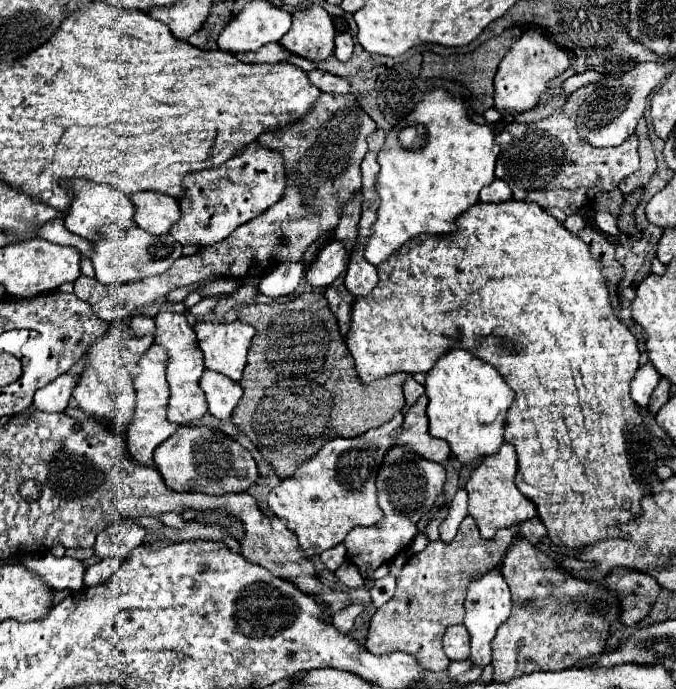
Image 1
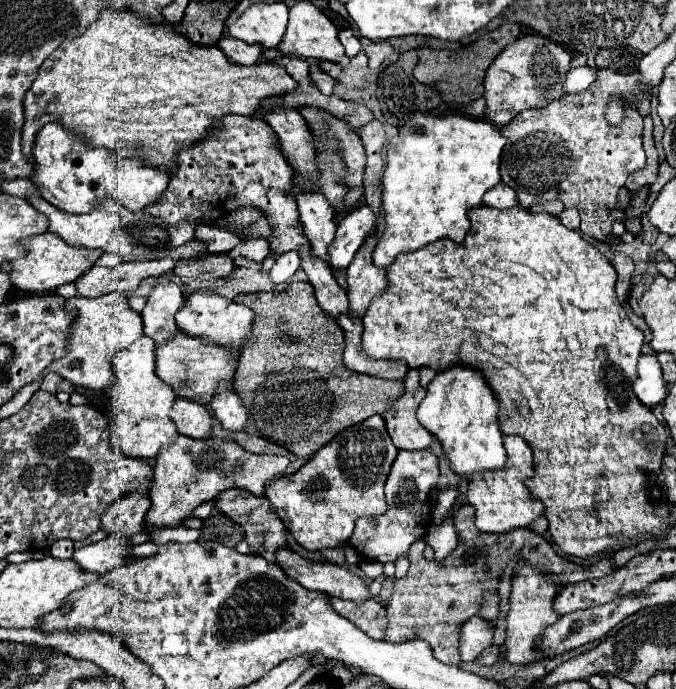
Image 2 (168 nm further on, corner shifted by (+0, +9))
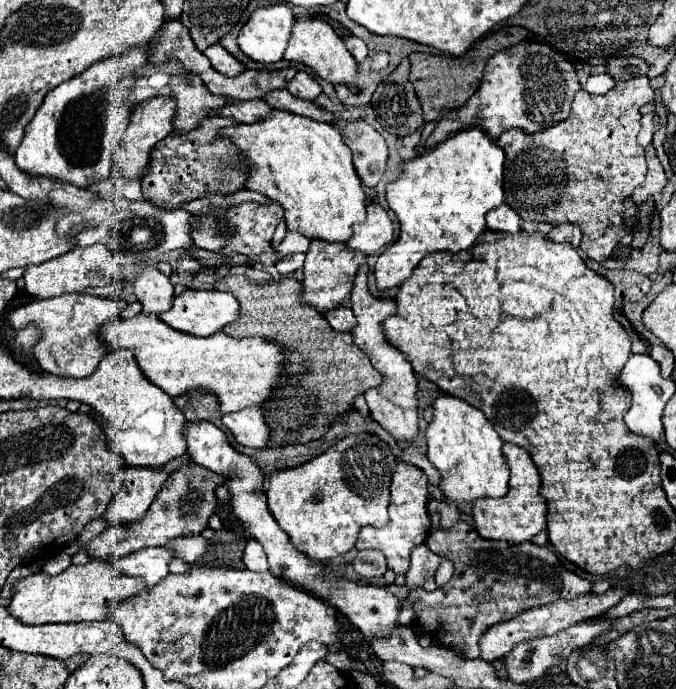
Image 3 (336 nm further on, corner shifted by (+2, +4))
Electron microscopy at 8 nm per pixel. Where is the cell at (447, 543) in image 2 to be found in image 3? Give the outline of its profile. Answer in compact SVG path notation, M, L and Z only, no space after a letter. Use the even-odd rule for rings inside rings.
M442 557L440 567L438 567L438 571L436 571L436 577L434 577L434 579L436 579L436 585L438 585L438 587L444 587L444 585L450 581L452 573L454 573L454 565L452 565L448 559Z

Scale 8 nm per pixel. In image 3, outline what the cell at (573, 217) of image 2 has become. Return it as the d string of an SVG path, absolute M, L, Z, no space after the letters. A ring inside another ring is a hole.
M564 223L560 227L552 227L552 231L548 233L548 239L554 241L554 243L570 243L576 249L580 245L582 233L580 233L578 227L574 227L570 223Z

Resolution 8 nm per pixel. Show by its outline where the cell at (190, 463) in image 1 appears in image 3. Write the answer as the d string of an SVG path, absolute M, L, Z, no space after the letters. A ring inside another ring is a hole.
M188 463L178 471L170 473L164 481L164 487L158 491L152 507L146 511L140 523L132 523L132 527L112 527L108 525L98 537L94 537L86 545L86 553L90 559L116 559L130 555L132 551L140 551L154 545L166 545L176 537L200 535L208 527L208 519L216 509L216 495L214 489L224 483L222 475L208 471L196 463Z

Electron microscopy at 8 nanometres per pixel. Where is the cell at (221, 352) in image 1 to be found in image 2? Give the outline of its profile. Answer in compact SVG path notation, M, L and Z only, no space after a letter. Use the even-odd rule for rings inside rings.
M206 288L196 290L184 302L184 308L176 316L176 324L184 334L188 334L192 338L204 338L220 348L230 350L234 362L238 362L242 346L244 346L246 338L252 334L252 322L254 322L254 314L246 306L236 304L232 300L226 300L218 294L210 294Z

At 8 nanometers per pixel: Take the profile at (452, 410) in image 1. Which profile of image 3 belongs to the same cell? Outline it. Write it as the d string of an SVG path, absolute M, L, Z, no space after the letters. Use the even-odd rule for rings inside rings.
M442 393L434 401L434 419L426 429L428 461L440 473L446 503L468 505L482 497L504 497L510 469L502 457L502 439L484 413L464 399Z

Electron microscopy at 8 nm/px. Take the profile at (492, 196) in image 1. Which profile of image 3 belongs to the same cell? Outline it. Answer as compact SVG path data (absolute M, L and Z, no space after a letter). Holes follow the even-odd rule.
M508 205L492 209L486 215L486 221L488 221L488 229L498 233L518 233L522 229L522 219Z

